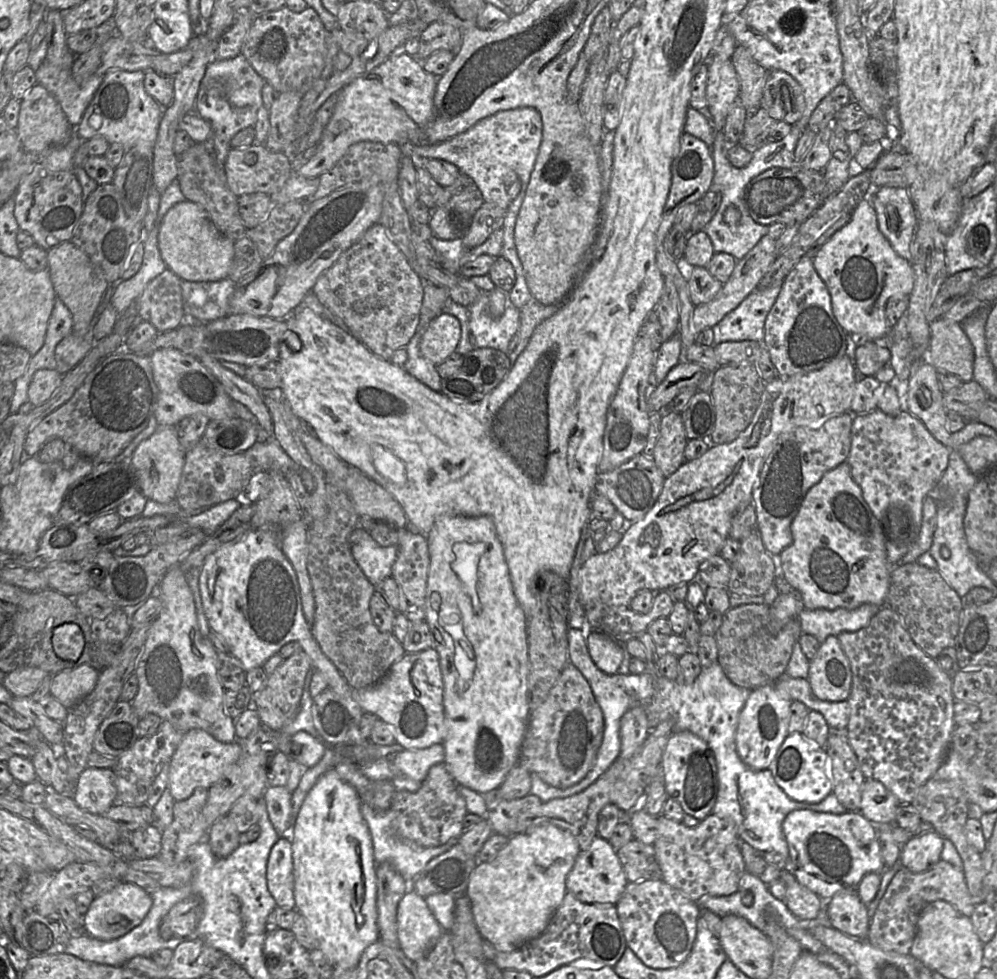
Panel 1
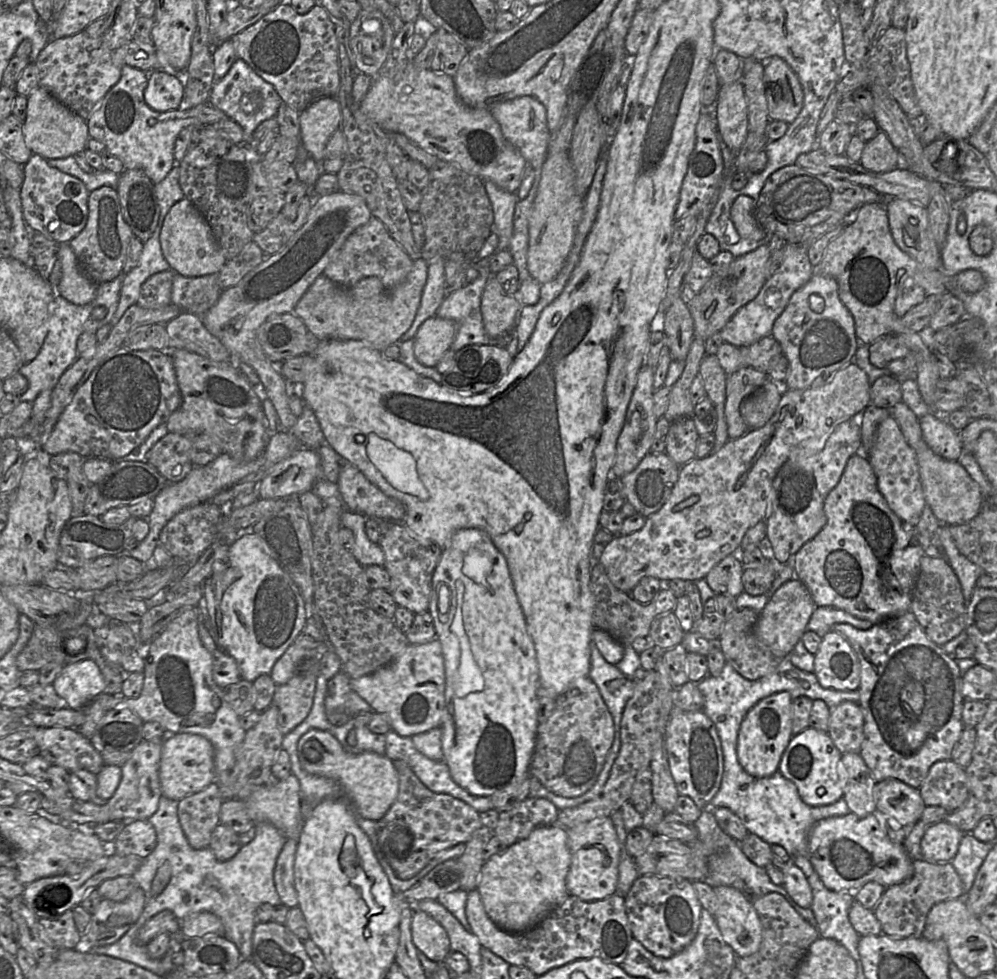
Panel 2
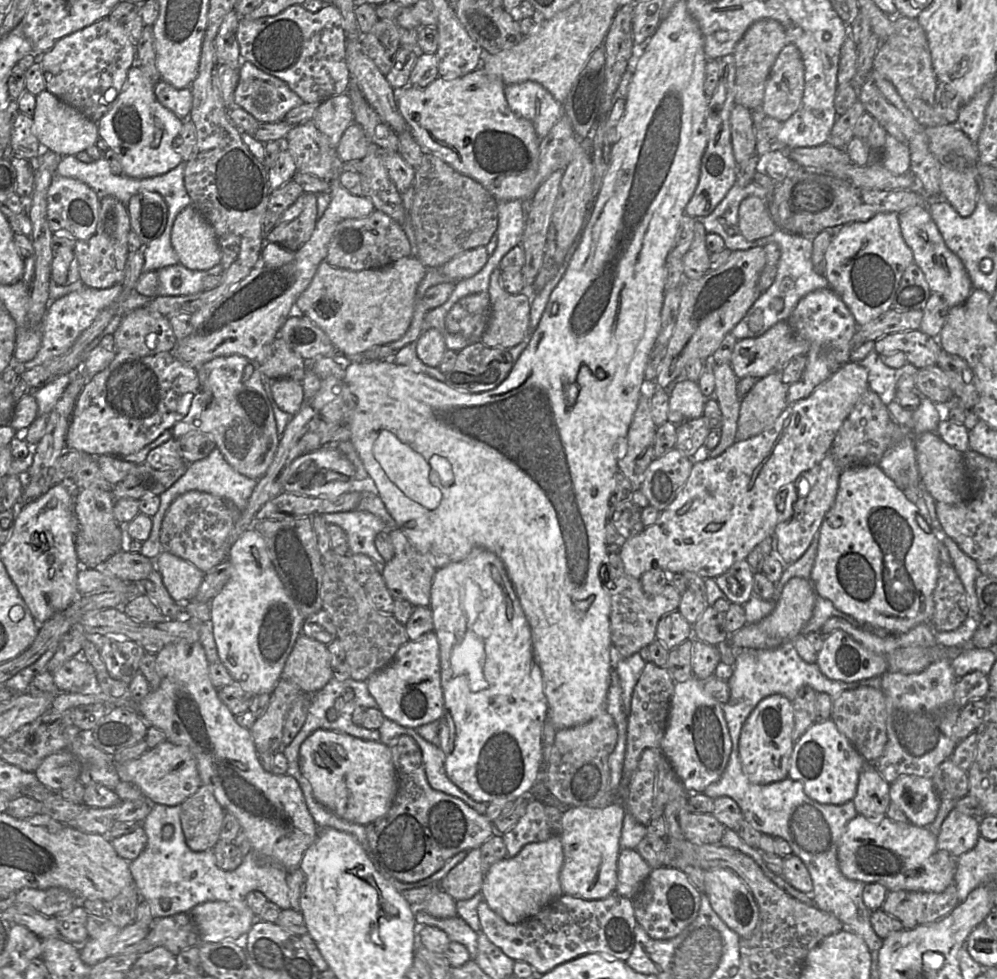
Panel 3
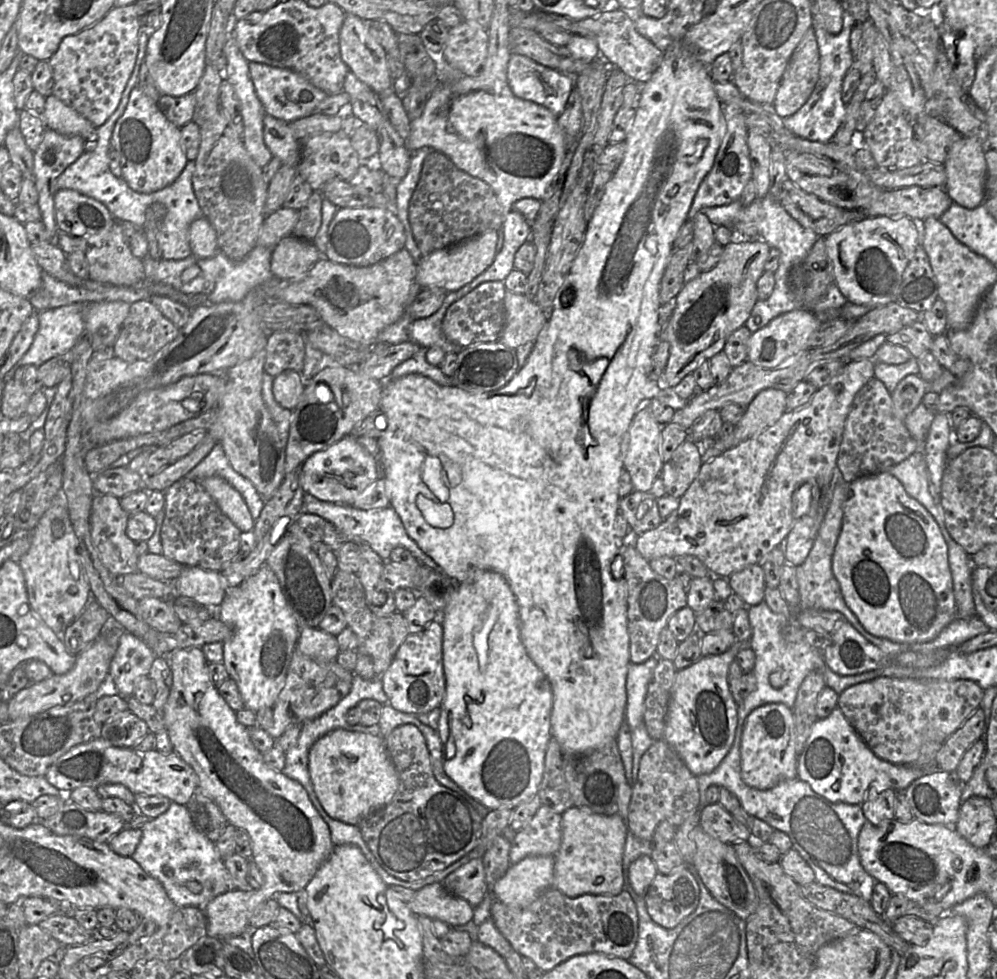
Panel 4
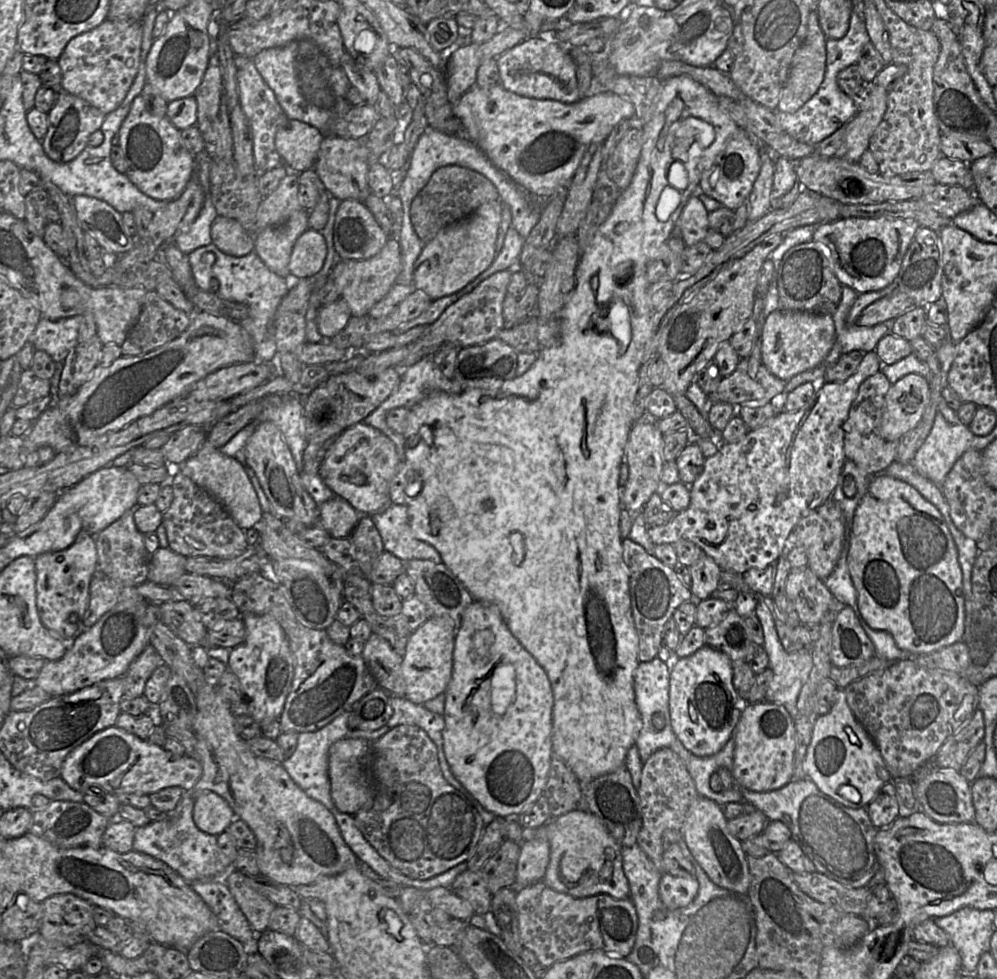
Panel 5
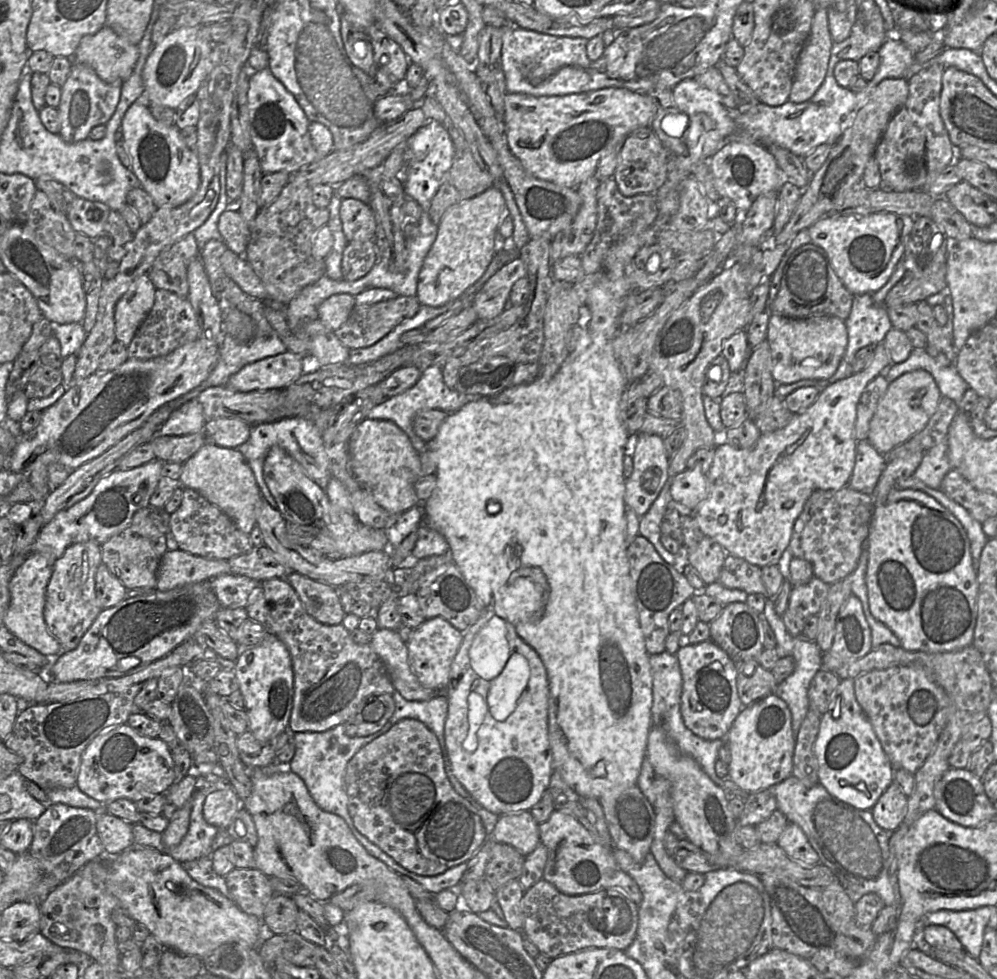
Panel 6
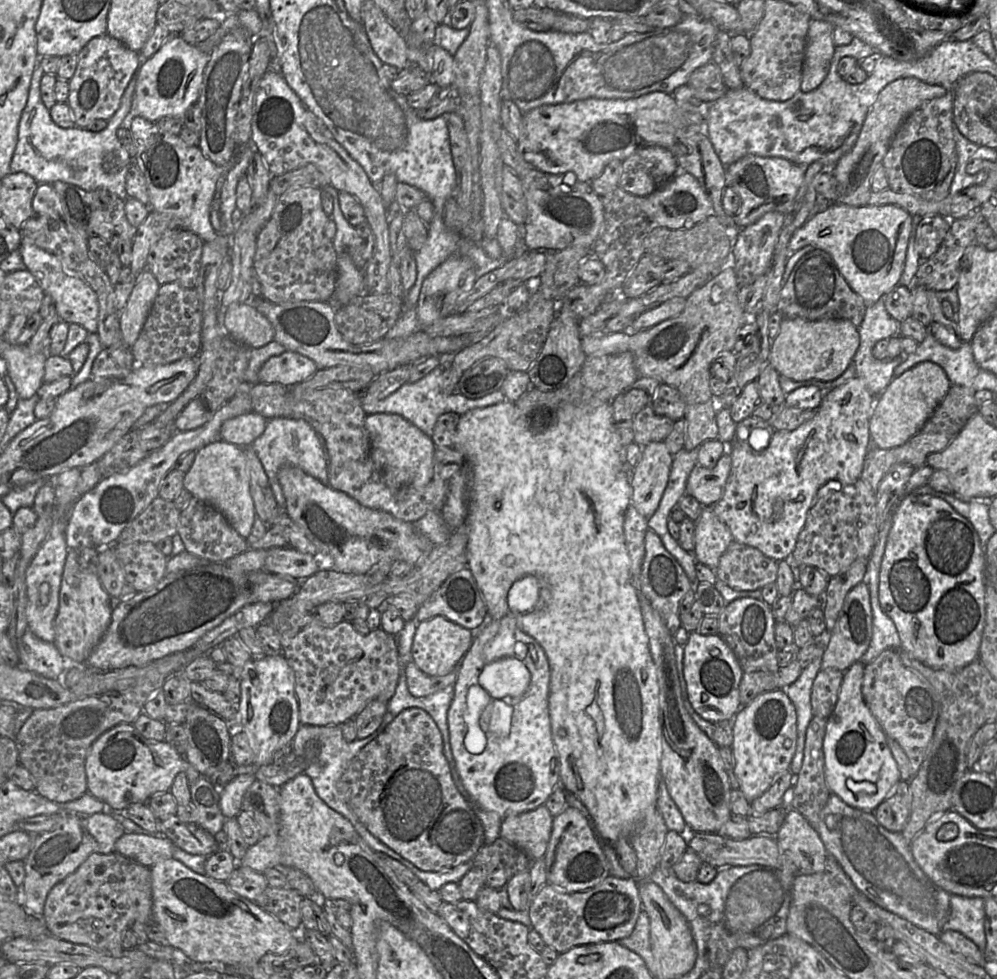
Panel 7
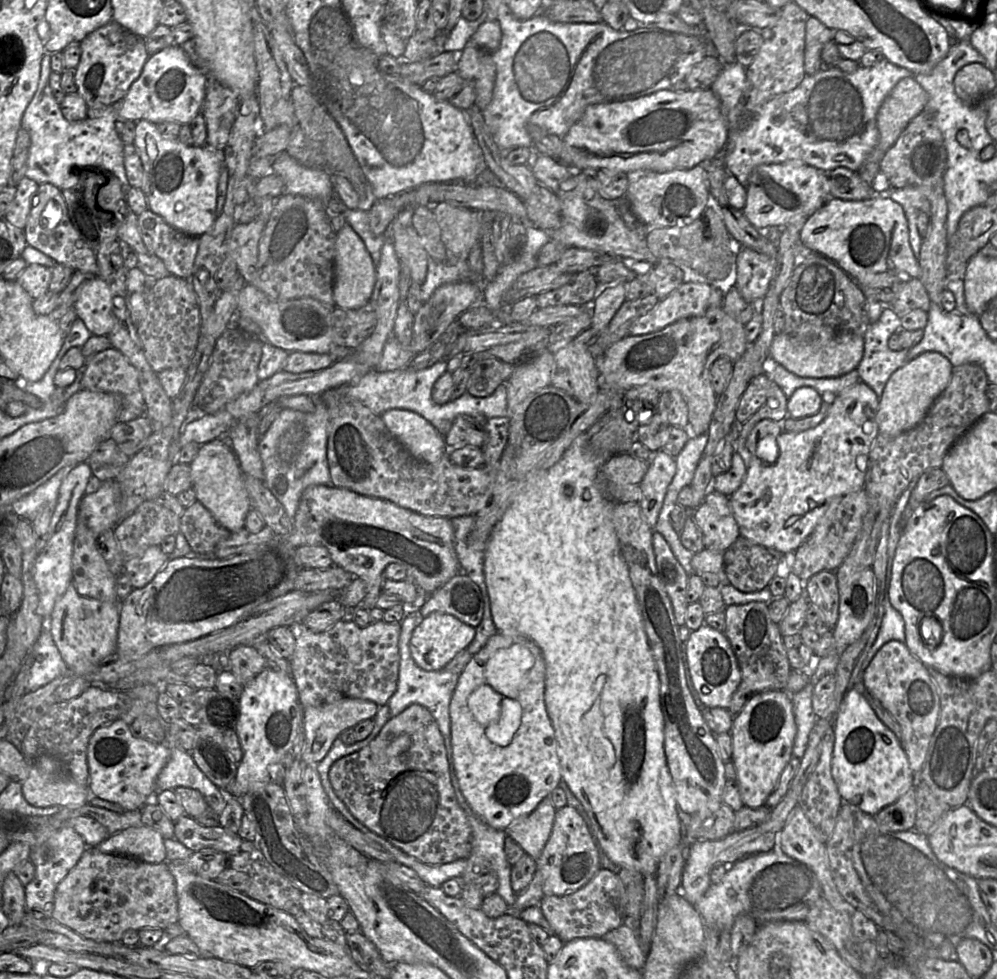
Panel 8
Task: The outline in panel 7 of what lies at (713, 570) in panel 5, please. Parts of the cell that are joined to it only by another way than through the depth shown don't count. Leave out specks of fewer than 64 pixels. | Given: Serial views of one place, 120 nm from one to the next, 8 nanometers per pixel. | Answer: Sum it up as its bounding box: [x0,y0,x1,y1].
[693,506,734,570]

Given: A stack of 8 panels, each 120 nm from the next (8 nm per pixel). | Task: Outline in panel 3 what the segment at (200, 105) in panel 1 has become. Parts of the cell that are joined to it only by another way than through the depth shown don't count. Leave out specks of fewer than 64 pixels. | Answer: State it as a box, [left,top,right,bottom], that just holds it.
[234,61,303,123]

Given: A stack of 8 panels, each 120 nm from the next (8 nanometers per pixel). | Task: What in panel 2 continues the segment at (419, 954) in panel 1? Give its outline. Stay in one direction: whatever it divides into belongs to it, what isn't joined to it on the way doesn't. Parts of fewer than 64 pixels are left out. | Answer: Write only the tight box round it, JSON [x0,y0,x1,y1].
[411,911,451,963]

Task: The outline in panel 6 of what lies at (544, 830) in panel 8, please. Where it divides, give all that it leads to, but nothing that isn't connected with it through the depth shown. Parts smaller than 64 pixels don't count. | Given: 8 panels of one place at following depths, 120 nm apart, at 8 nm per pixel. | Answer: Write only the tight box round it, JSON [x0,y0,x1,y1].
[490,810,541,857]

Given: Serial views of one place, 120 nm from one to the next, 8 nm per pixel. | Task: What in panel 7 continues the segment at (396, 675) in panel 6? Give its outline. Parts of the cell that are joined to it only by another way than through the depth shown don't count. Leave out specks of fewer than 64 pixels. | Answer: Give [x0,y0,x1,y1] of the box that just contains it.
[404,661,458,697]

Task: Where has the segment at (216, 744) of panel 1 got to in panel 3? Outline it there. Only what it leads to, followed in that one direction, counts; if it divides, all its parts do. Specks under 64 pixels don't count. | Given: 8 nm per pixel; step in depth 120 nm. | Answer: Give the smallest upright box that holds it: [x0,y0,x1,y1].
[115,740,202,805]

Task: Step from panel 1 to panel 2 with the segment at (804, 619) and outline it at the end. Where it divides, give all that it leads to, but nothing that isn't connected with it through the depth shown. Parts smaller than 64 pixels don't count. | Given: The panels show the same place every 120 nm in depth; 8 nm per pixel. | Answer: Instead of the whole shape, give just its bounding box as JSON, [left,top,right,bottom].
[807,607,873,638]

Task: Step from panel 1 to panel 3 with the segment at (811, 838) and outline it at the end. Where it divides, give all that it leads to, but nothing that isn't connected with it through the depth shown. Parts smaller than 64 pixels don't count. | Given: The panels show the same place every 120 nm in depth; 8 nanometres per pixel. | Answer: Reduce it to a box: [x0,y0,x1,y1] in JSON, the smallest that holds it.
[838,815,957,893]

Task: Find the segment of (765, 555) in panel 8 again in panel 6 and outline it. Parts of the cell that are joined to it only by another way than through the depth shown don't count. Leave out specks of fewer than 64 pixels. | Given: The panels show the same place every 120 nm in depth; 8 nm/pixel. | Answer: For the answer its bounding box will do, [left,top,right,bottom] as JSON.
[718,555,769,597]

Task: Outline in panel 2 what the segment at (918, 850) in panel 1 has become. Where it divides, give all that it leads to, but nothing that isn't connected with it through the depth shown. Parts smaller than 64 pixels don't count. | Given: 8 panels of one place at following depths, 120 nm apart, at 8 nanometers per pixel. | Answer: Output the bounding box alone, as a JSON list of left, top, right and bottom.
[920,821,964,863]

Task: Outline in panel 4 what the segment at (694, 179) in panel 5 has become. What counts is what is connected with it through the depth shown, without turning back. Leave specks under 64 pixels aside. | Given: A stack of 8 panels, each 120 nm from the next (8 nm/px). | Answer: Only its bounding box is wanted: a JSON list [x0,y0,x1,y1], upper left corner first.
[377,42,725,756]

